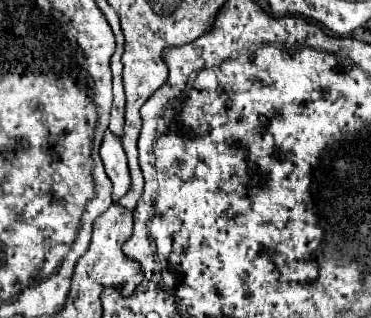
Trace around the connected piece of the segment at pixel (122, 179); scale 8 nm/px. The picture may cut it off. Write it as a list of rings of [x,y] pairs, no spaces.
[[[109,130],[105,132],[103,144],[101,144],[101,158],[105,164],[105,172],[113,182],[113,202],[117,204],[119,198],[125,196],[125,192],[131,188],[131,178],[129,178],[127,158],[125,158],[121,140],[113,136]]]

